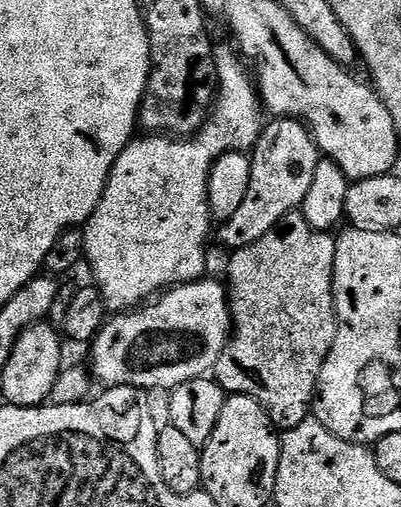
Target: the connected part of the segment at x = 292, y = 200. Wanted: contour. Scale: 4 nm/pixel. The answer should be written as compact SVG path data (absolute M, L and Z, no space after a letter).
M277 117L266 126L260 143L251 152L249 188L240 207L229 216L221 231L221 239L229 249L246 247L268 231L276 231L288 215L304 208L305 198L323 161L313 133L302 120Z

